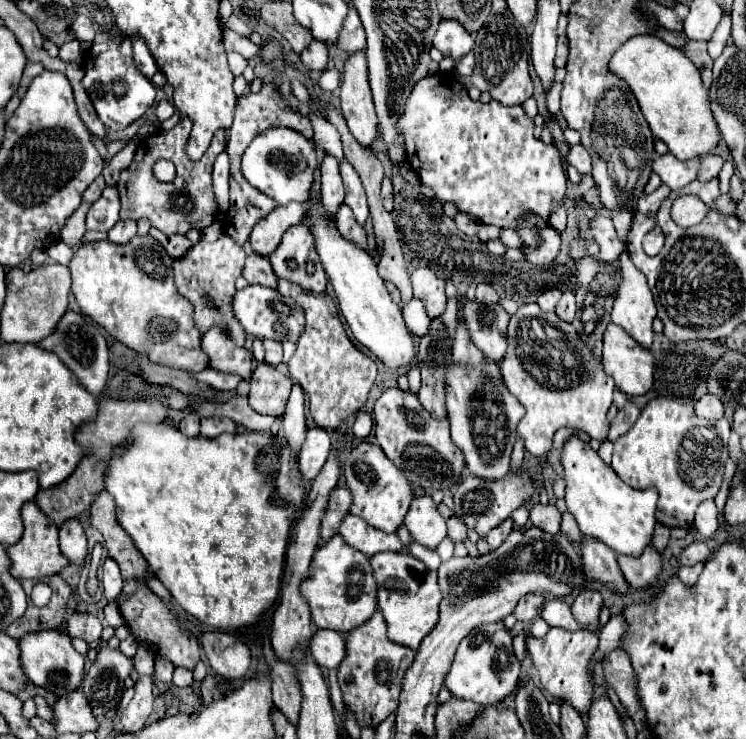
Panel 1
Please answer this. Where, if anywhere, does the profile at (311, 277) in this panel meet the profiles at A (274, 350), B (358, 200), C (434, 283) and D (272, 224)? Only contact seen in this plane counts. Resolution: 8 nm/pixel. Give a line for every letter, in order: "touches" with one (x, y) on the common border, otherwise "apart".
A: apart
B: apart
C: apart
D: touches (283, 236)

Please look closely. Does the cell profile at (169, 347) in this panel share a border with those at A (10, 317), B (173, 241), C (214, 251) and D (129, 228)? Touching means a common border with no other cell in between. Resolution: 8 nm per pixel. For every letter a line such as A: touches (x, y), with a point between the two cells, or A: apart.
A: touches (71, 281)
B: touches (161, 245)
C: touches (184, 298)
D: touches (122, 243)

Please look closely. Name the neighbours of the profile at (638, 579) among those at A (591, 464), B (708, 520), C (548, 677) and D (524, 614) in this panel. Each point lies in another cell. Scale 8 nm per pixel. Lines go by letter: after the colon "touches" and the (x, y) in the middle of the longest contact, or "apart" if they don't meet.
A: touches (634, 555)
B: apart
C: apart
D: apart

